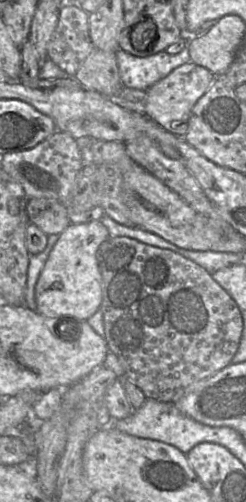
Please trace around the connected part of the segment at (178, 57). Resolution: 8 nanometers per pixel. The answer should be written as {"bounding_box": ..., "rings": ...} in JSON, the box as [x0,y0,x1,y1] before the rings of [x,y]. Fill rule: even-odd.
{"bounding_box":[116,38,190,90],"rings":[[[190,38],[186,39],[186,47],[175,55],[161,51],[148,57],[137,57],[119,47],[116,57],[122,85],[127,88],[148,90],[174,69],[190,62],[190,41]]]}

